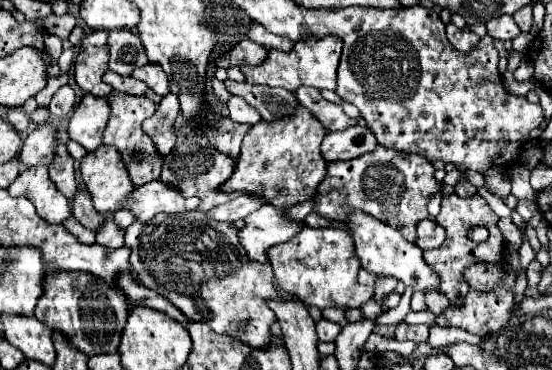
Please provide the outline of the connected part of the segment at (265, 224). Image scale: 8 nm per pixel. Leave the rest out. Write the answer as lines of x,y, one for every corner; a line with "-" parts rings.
267,205
259,211
247,215
245,229
239,231
241,245
245,247
249,259
257,263
267,263
267,249
283,243
281,239
293,239
303,227
303,221
295,221
279,207

